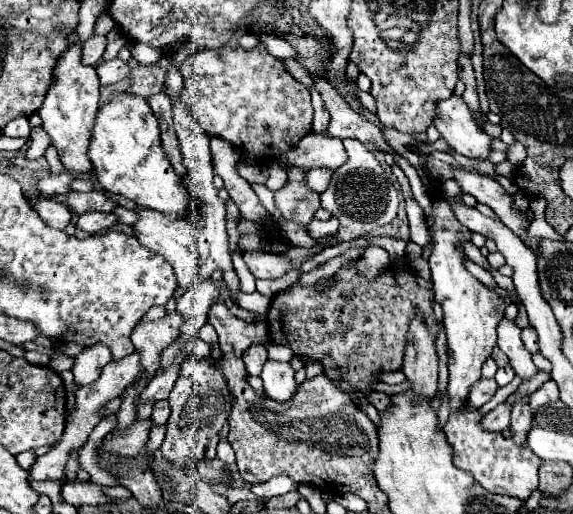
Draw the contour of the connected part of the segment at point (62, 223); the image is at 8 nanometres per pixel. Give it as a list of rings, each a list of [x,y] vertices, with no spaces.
[[[42,198],[42,200],[36,200],[34,204],[36,212],[40,214],[40,218],[48,224],[48,226],[54,226],[56,230],[64,230],[70,220],[72,220],[72,214],[68,208],[60,206],[58,202],[52,202],[48,198]]]

